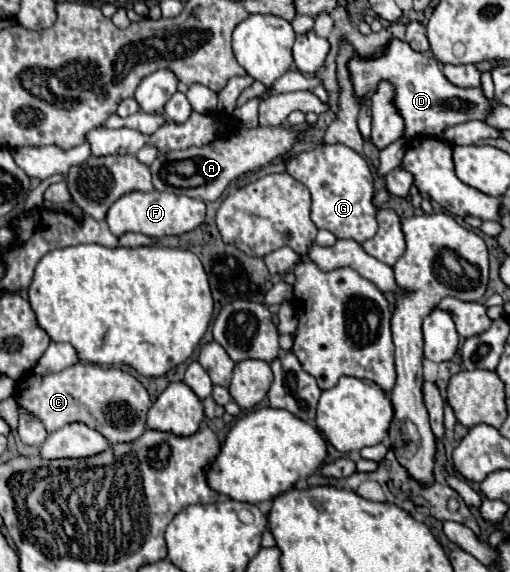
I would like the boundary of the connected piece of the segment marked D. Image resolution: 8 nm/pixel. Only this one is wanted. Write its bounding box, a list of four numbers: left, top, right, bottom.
[347,38,491,138]

